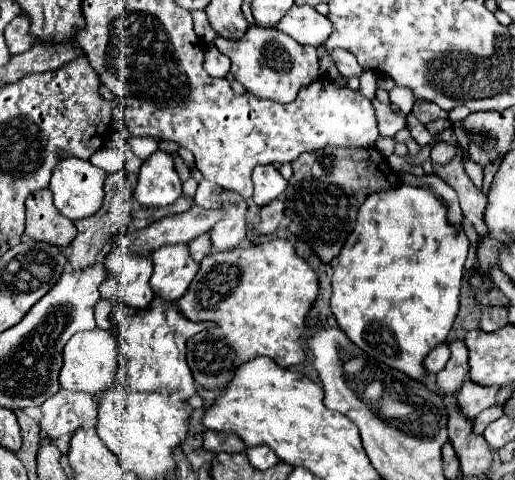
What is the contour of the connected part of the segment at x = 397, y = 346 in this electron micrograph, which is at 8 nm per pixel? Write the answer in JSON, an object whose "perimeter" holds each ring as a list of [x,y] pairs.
{"perimeter":[[[400,185],[398,189],[372,193],[358,209],[358,221],[338,253],[336,277],[332,277],[330,309],[340,329],[362,351],[404,371],[412,379],[422,381],[426,375],[422,357],[436,345],[446,341],[446,335],[458,315],[458,295],[464,277],[464,263],[468,255],[468,239],[458,225],[448,221],[448,209],[434,191],[426,187]]]}

